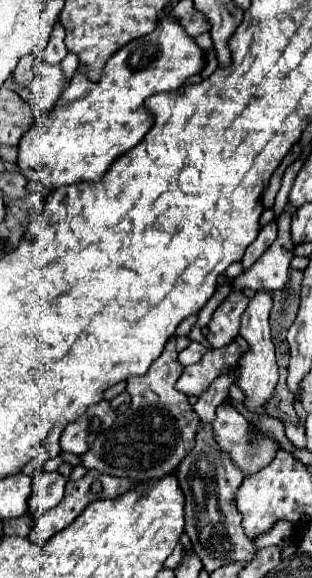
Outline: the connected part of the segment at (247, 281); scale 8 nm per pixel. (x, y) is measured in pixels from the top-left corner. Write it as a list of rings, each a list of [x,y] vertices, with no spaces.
[[[282,213],[278,217],[278,237],[268,247],[268,251],[242,275],[232,281],[234,289],[284,289],[290,277],[290,261],[292,261],[292,247],[290,241],[290,215]]]

